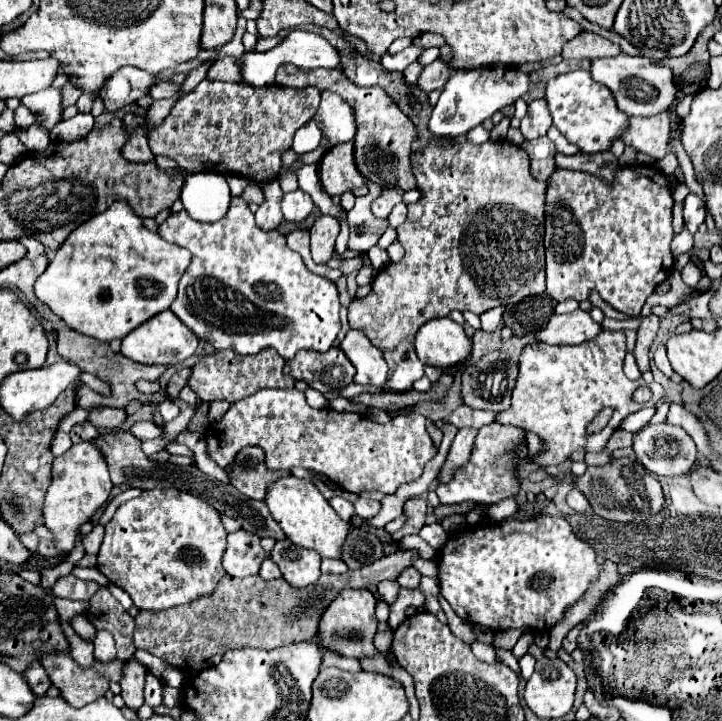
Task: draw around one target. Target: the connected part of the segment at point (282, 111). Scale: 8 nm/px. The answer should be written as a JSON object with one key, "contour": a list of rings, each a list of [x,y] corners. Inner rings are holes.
{"contour":[[[203,80],[173,106],[159,128],[147,130],[145,118],[133,114],[127,114],[123,124],[129,134],[137,126],[143,126],[153,154],[173,158],[179,168],[189,174],[215,170],[221,174],[239,174],[251,182],[267,182],[279,176],[281,152],[291,148],[295,130],[307,124],[317,108],[319,90],[311,86],[301,90],[277,84],[253,88],[245,82]]]}

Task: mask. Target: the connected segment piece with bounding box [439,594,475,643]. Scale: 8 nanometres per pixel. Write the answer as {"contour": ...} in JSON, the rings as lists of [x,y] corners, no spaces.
{"contour":[[[439,594],[439,602],[445,615],[447,616],[447,624],[450,630],[457,636],[461,638],[465,643],[469,643],[470,641],[475,641],[474,633],[471,629],[471,624],[469,622],[465,622],[455,614],[455,612],[450,607],[449,603]]]}

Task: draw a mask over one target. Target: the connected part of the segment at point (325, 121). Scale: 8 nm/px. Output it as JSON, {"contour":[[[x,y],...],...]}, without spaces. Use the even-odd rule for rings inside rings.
{"contour":[[[321,92],[321,116],[313,118],[331,142],[331,146],[339,142],[347,142],[355,138],[357,132],[357,114],[353,106],[349,106],[335,92]]]}

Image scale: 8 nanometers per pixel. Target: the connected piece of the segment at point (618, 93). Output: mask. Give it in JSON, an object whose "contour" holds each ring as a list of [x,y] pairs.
{"contour":[[[619,54],[619,56],[613,56],[613,58],[597,58],[597,60],[591,62],[591,78],[595,82],[605,84],[613,92],[617,106],[629,116],[659,114],[673,104],[675,94],[677,94],[677,88],[673,86],[671,70],[657,64],[655,60],[649,60],[649,58],[643,58],[643,56]]]}

